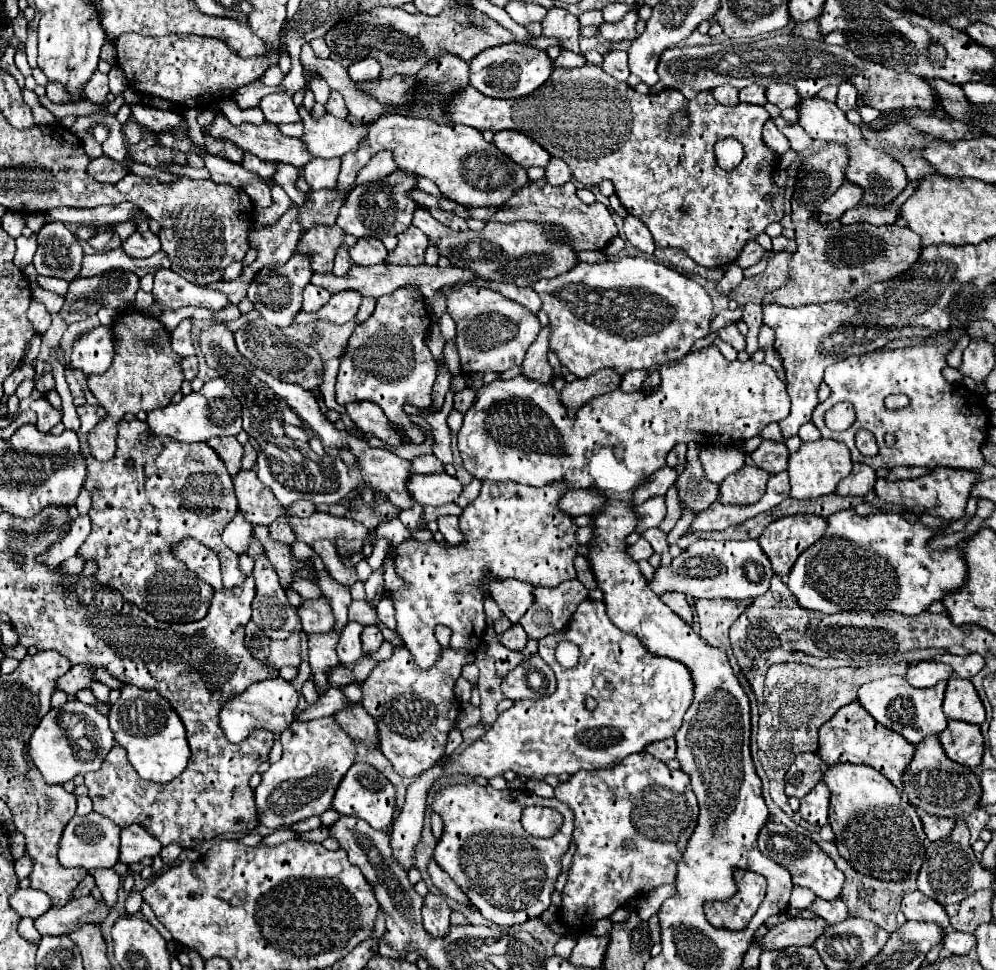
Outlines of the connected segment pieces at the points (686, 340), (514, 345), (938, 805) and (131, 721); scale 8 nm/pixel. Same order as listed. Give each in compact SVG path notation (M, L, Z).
M608 257L604 263L576 263L570 271L552 277L538 279L532 289L542 299L542 309L550 319L550 351L556 353L560 363L578 379L590 377L600 369L614 369L626 373L632 369L650 369L662 365L662 361L682 359L696 339L710 335L712 301L704 287L652 259L642 257Z
M454 285L448 293L448 313L456 323L456 349L462 375L502 373L510 367L520 367L540 331L540 321L534 313L486 287Z
M926 737L916 745L916 753L910 765L904 769L902 791L908 795L908 801L914 807L922 807L930 815L956 819L966 817L968 813L974 813L978 809L980 781L978 775L974 775L970 769L950 761L936 737Z
M122 685L118 701L110 707L110 729L114 729L116 743L126 749L130 763L142 779L168 783L186 769L190 747L184 723L174 707L156 689Z

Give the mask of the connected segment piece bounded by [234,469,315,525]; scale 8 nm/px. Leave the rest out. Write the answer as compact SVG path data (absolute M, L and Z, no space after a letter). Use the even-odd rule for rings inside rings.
M240 469L240 473L234 477L234 489L238 497L238 509L246 513L246 519L250 519L252 525L270 525L284 515L305 518L315 511L315 505L306 500L296 501L287 508L278 505L270 489L258 481L256 471Z

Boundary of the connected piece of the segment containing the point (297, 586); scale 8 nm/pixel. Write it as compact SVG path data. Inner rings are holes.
M299 579L292 586L292 588L303 598L318 599L321 596L321 590L318 587L318 584L313 583L310 580Z

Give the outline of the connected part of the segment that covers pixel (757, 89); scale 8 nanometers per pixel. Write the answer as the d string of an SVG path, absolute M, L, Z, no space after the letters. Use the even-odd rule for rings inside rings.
M750 85L746 89L740 89L740 101L752 105L766 105L766 87Z

